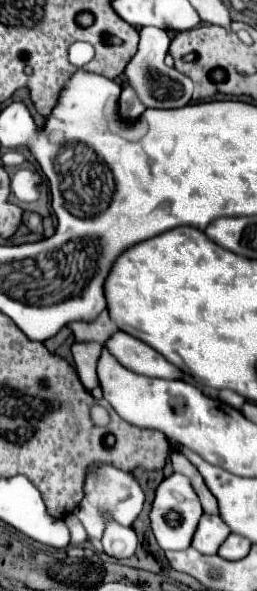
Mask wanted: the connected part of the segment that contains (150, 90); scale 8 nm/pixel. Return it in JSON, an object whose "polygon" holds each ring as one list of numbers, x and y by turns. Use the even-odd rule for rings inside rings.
{"polygon":[[142,27,140,29,140,43,136,55,128,61,124,75,128,79,128,85,136,91,138,99,144,103,146,109,178,109,188,105,192,99,192,87,194,83,184,73,176,71,174,67,166,67,164,57,168,53,171,39,167,31,158,27]]}

